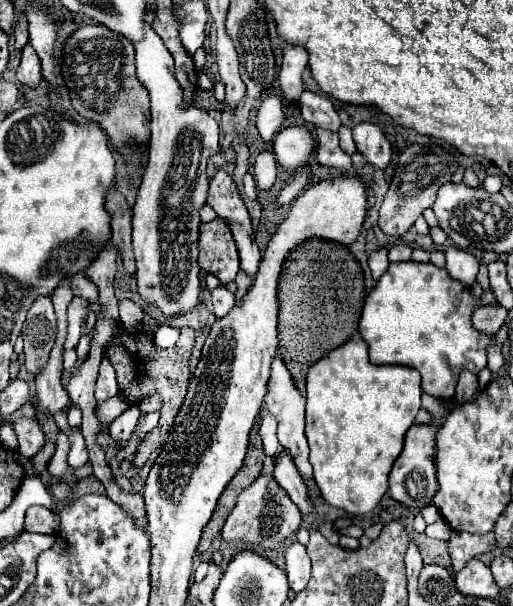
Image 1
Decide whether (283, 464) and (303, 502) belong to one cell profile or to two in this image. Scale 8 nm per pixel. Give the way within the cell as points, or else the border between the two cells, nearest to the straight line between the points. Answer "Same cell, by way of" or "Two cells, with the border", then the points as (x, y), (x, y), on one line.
Same cell, by way of (301, 492)

